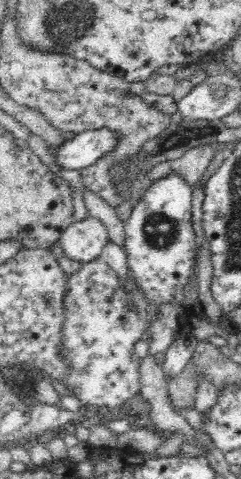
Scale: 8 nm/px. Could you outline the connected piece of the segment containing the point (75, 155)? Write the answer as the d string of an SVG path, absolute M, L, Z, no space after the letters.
M111 128L87 130L76 134L63 147L55 151L57 165L65 170L89 171L98 160L115 153L122 136Z

